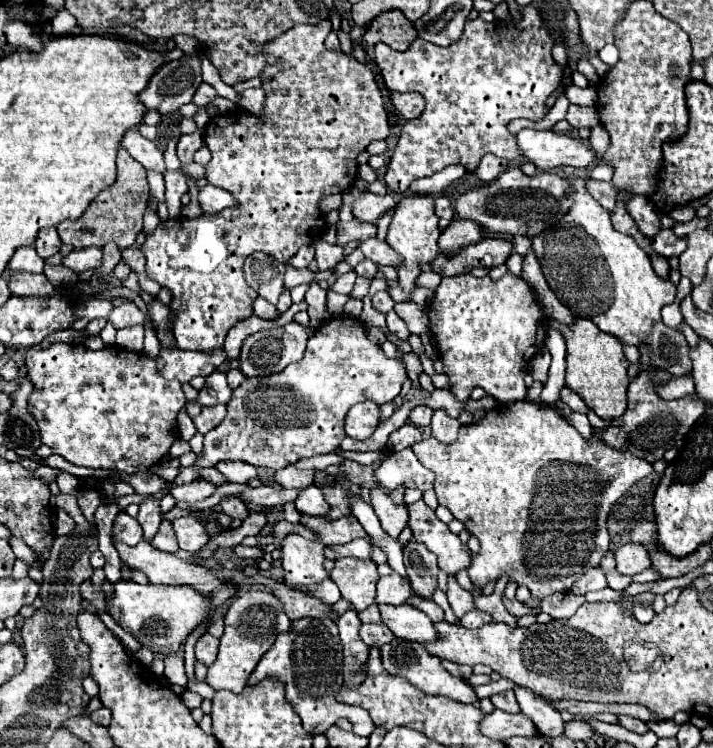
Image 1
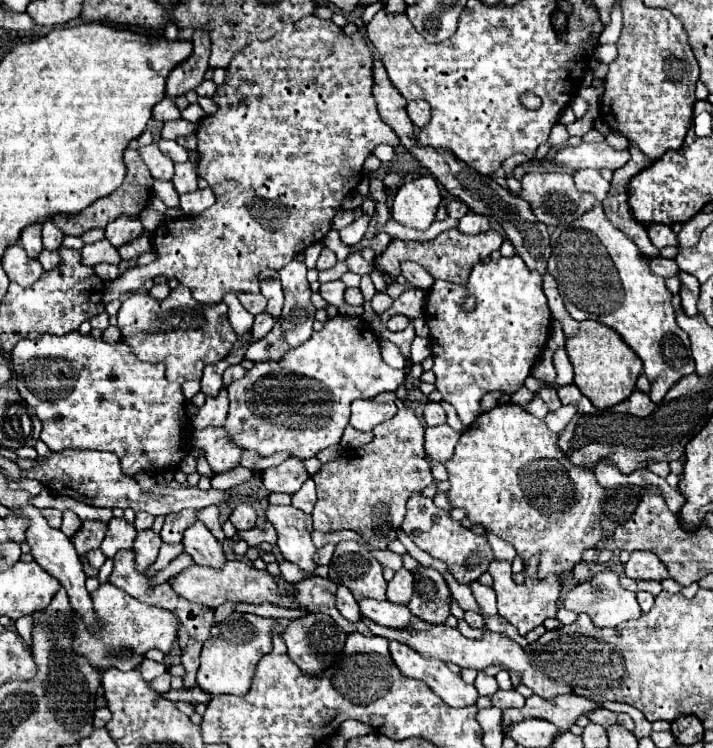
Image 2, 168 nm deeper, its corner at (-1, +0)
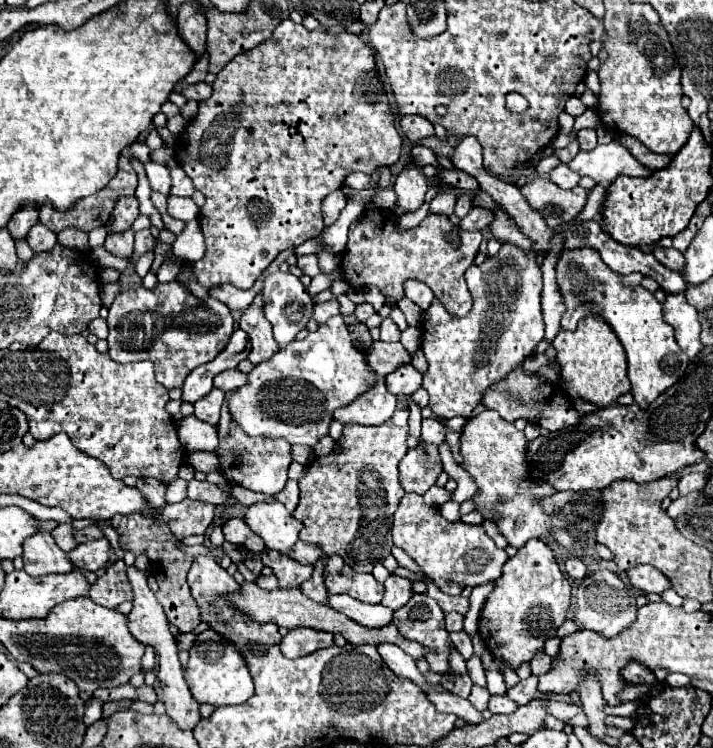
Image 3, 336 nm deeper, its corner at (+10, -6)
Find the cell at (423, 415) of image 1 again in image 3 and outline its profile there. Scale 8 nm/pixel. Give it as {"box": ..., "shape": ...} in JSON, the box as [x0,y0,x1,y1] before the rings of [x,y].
{"box":[422,417,446,445],"shape":[[[436,417],[422,419],[422,439],[424,441],[440,445],[444,441],[444,437],[446,437],[446,429],[444,429],[444,425]]]}

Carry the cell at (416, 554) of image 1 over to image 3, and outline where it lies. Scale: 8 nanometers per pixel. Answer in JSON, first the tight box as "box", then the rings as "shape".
{"box":[392,593,450,673],"shape":[[[414,593],[410,601],[394,611],[392,623],[408,639],[414,639],[430,649],[426,661],[434,673],[448,673],[450,637],[444,629],[444,611],[426,593]]]}

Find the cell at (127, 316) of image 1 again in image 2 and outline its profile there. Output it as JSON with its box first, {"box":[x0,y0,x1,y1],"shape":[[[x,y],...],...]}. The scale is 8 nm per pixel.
{"box":[119,285,237,383],"shape":[[[183,285],[171,289],[163,301],[153,299],[149,293],[133,293],[123,299],[119,309],[121,339],[131,347],[137,359],[147,363],[165,363],[165,377],[175,383],[189,379],[199,381],[203,367],[223,359],[235,345],[237,335],[227,319],[227,303],[197,303],[191,291]]]}

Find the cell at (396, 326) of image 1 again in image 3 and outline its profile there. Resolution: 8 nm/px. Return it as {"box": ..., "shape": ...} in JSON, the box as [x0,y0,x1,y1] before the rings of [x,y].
{"box":[380,317,400,341],"shape":[[[386,317],[380,325],[380,339],[382,341],[400,341],[400,331],[390,317]]]}

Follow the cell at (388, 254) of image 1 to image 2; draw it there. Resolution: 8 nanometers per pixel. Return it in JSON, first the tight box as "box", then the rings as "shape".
{"box":[401,263,435,291],"shape":[[[403,263],[401,273],[403,273],[403,277],[405,277],[413,287],[417,287],[417,289],[421,289],[421,291],[429,291],[429,289],[433,287],[433,281],[435,281],[435,279],[433,279],[421,265],[417,265],[417,263]]]}

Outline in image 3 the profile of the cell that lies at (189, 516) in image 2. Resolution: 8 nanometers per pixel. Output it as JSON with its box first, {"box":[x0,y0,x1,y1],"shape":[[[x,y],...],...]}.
{"box":[162,499,214,539],"shape":[[[184,499],[176,505],[166,505],[162,509],[162,525],[176,539],[184,539],[188,535],[204,535],[214,517],[214,505],[204,501]]]}

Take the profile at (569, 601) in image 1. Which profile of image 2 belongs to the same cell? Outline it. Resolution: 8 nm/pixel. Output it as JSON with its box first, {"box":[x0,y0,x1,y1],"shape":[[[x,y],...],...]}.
{"box":[563,570,643,627],"shape":[[[608,570],[597,573],[589,581],[573,587],[563,601],[563,607],[571,609],[575,613],[587,613],[591,617],[591,621],[599,627],[617,627],[623,621],[639,619],[643,613],[637,603],[637,595],[633,591],[627,591],[625,587],[621,587],[619,575]]]}

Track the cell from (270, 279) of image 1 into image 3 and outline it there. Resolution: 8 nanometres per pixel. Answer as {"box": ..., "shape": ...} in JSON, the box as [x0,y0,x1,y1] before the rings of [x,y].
{"box":[240,293,280,365],"shape":[[[258,293],[254,297],[252,305],[242,313],[240,329],[244,329],[248,333],[248,337],[250,337],[252,351],[250,351],[248,359],[254,365],[260,363],[260,361],[270,359],[280,349],[280,345],[272,337],[272,325],[264,317],[264,297],[262,297],[262,293]]]}

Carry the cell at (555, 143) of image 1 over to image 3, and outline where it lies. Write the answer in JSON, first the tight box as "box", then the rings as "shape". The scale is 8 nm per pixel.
{"box":[568,143,650,183],"shape":[[[620,143],[598,145],[592,151],[580,151],[568,167],[578,175],[588,175],[596,183],[612,183],[618,175],[648,177],[650,171],[642,167]]]}

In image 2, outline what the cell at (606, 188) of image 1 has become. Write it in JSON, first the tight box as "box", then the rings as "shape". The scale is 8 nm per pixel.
{"box":[573,169,609,201],"shape":[[[581,169],[581,171],[575,171],[573,173],[573,179],[575,179],[575,187],[579,191],[587,191],[587,193],[593,193],[599,201],[605,199],[607,191],[609,191],[609,183],[599,175],[599,171],[595,169]]]}

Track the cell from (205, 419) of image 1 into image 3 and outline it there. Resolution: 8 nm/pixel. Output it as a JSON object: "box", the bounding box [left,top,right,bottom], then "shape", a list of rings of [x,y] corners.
{"box":[194,389,224,425],"shape":[[[212,389],[206,397],[194,403],[194,415],[200,421],[206,421],[210,425],[218,425],[220,419],[220,409],[224,403],[224,393],[220,389]]]}

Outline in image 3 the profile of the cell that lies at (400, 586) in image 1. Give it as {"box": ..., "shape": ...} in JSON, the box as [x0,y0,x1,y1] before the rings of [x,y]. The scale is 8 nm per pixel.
{"box":[382,575,412,609],"shape":[[[390,575],[384,581],[384,599],[382,603],[390,609],[400,609],[412,595],[412,583],[404,577]]]}

